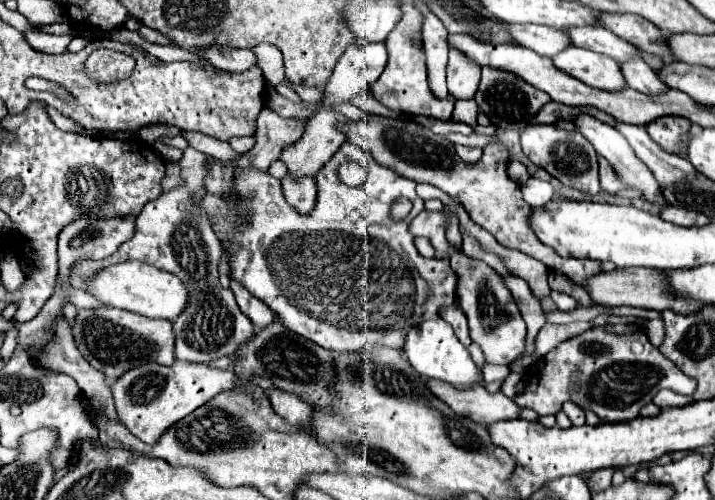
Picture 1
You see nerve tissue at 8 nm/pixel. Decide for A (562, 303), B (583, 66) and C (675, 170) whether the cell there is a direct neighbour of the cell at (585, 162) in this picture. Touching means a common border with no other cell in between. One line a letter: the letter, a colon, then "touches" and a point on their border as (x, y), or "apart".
A: apart
B: apart
C: apart

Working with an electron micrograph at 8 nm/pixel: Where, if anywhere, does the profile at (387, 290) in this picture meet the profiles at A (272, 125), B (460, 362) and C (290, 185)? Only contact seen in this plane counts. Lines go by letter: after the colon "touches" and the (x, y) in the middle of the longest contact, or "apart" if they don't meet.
A: touches (249, 165)
B: touches (414, 325)
C: touches (293, 206)

